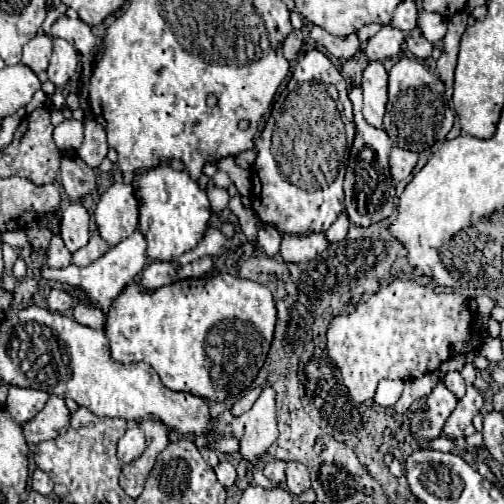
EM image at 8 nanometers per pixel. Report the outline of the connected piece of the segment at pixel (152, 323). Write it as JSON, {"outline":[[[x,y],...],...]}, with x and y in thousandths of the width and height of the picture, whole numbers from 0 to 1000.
{"outline":[[[355,556],[304,579],[292,579],[276,560],[260,560],[216,619],[208,667],[232,718],[280,714],[296,722],[335,774],[446,794],[450,786],[474,786],[506,754],[534,698],[546,635],[550,615],[534,571],[498,556]]]}

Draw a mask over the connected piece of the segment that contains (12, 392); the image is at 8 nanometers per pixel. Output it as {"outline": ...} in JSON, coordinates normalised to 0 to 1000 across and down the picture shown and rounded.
{"outline":[[[18,766],[18,786],[14,786],[14,817],[34,841],[58,837],[97,794],[93,778],[69,774],[69,770],[38,770],[38,766]]]}

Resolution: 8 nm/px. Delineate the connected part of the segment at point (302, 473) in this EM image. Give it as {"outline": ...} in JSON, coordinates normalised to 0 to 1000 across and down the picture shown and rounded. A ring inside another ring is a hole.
{"outline":[[[569,917],[569,972],[593,984],[613,968],[617,968],[617,944],[609,925],[597,917]]]}

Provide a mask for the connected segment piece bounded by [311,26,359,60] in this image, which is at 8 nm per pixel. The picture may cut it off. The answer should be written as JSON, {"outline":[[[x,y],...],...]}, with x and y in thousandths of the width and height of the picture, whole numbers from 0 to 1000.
{"outline":[[[621,52],[617,75],[673,119],[688,119],[712,99],[712,79],[708,79],[704,67],[696,67],[696,71],[665,71],[665,67],[653,67],[649,60],[633,56],[633,52]]]}

